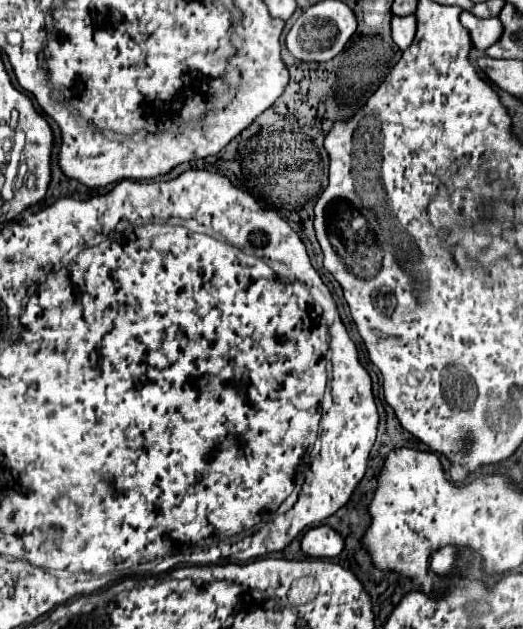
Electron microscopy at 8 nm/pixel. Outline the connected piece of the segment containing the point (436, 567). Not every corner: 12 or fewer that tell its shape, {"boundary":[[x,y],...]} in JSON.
{"boundary":[[441,547],[431,569],[437,575],[451,573],[455,547]]}

